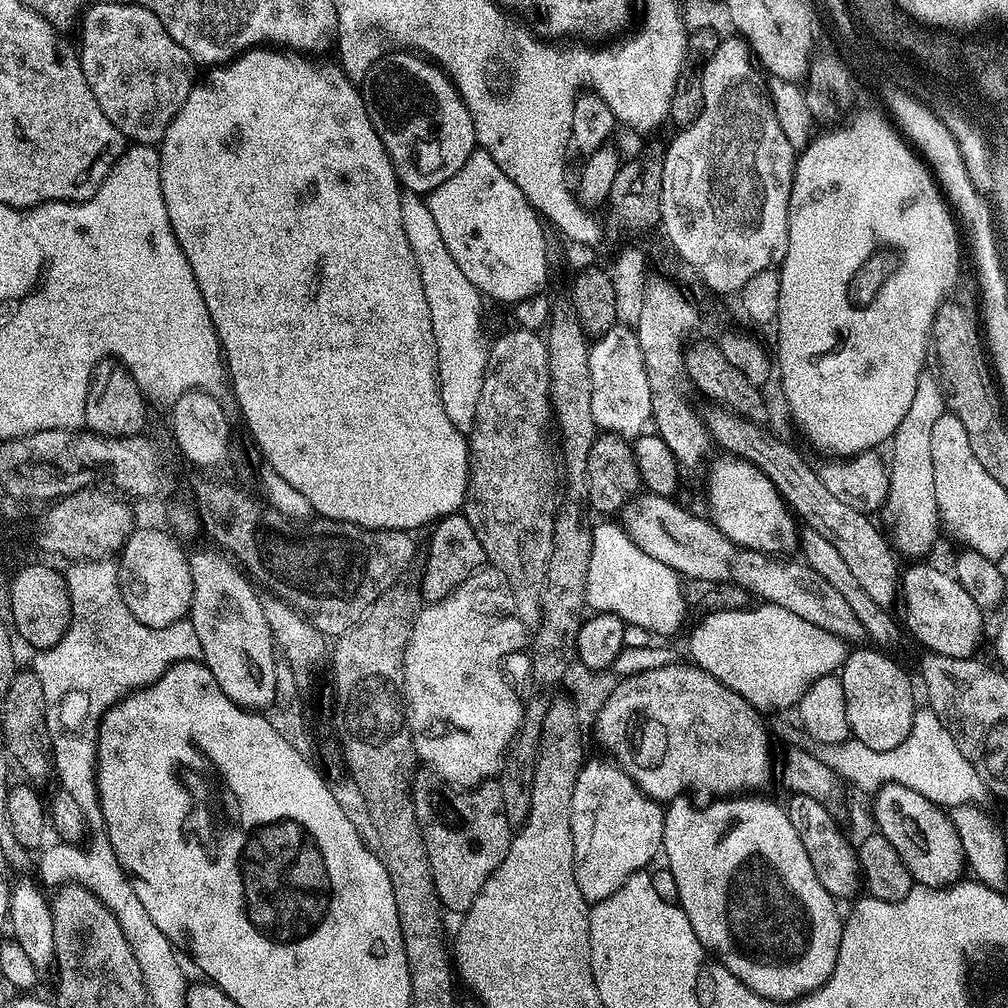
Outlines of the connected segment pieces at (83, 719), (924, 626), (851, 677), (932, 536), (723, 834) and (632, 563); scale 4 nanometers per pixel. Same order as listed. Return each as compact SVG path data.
M69 563L64 572L64 581L68 584L68 593L70 594L70 604L72 606L72 621L68 623L66 634L54 647L35 653L36 665L34 665L34 671L38 682L42 682L42 694L44 695L44 705L46 706L46 722L48 723L48 733L52 739L52 767L55 779L60 779L59 787L66 794L70 794L70 798L74 798L74 802L78 802L78 806L82 806L82 814L88 819L89 825L100 826L103 825L104 819L100 809L100 796L96 793L96 735L100 732L100 720L107 714L109 708L119 700L123 700L128 693L136 691L132 687L132 656L136 656L136 648L132 648L132 632L136 632L136 636L144 636L144 640L160 640L160 652L156 652L156 644L148 644L148 648L152 648L152 652L148 652L148 656L152 656L152 668L156 668L156 656L160 656L160 672L163 676L166 674L166 670L173 668L179 660L197 659L200 643L198 642L198 634L194 634L194 626L191 622L167 624L162 626L164 632L148 632L150 626L138 622L138 618L134 618L134 614L126 606L124 589L120 587L119 568L113 570L108 564L79 564L79 567L75 567Z
M920 562L917 568L912 568L903 573L902 576L902 598L904 606L908 610L908 624L906 626L912 630L925 645L929 652L946 654L950 658L962 658L963 660L975 657L980 648L980 639L984 636L984 616L985 613L976 605L974 598L962 590L962 586L956 581L955 575L951 571L943 572L940 568L931 568L930 565Z
M875 647L860 648L849 651L844 659L844 667L838 675L842 682L842 690L846 694L846 718L848 731L858 742L870 746L870 750L894 750L894 746L902 746L912 729L912 719L918 710L918 704L912 697L912 680L891 660L889 653Z
M931 371L921 372L910 407L906 409L902 422L898 422L898 430L890 441L890 490L882 509L882 516L888 519L888 528L892 531L891 543L901 557L927 557L924 555L935 546L936 535L942 532L938 502L934 498L934 458L930 458L930 437L938 418L945 414L944 392L940 389L939 379Z
M677 798L664 808L664 847L662 849L663 859L674 874L674 882L678 886L678 903L680 909L690 918L690 926L694 926L694 934L698 942L715 959L719 960L734 978L741 980L754 994L758 994L767 1000L775 1000L777 1005L788 1006L793 1000L800 1000L809 992L816 992L832 976L834 966L838 962L838 950L842 942L842 930L844 922L842 912L839 912L838 901L827 892L826 887L818 880L818 875L814 872L810 864L809 855L802 846L802 841L798 838L798 833L794 830L793 823L790 822L787 811L776 804L771 804L768 800L756 800L760 798L720 798L715 802L708 802L704 809L695 808L691 804L691 799Z
M619 523L600 524L592 528L592 553L586 582L586 604L589 609L594 608L597 613L615 613L625 625L645 627L657 637L670 636L684 620L686 603L681 583L681 577L674 570L670 570L670 566L662 566L662 562L650 558L646 550L638 550L638 546L634 546L634 542L625 534Z

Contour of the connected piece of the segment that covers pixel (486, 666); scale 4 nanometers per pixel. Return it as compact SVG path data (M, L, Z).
M485 566L476 572L470 578L466 578L466 582L462 582L462 586L458 586L446 598L429 603L427 606L421 607L420 611L416 613L416 621L412 627L412 633L408 639L406 646L406 654L404 655L404 687L406 689L406 719L408 722L408 729L412 731L412 745L416 747L417 757L421 761L424 760L429 769L435 772L437 777L445 785L455 786L461 790L467 790L480 785L497 775L502 767L502 761L510 747L515 741L519 731L520 723L524 720L524 704L522 700L516 697L516 692L510 685L504 681L504 672L500 669L500 663L503 662L504 656L508 656L511 652L516 652L520 647L527 645L530 640L529 629L524 627L524 623L515 616L504 612L495 612L494 609L484 609L480 605L480 600L475 596L475 592L488 592L491 588L501 587L502 577L495 568Z

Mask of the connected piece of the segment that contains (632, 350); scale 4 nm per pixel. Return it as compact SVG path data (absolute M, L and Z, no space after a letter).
M618 322L606 330L606 334L595 337L588 349L588 365L592 383L590 410L597 429L618 434L629 442L635 441L652 419L650 383L635 331L624 322Z

